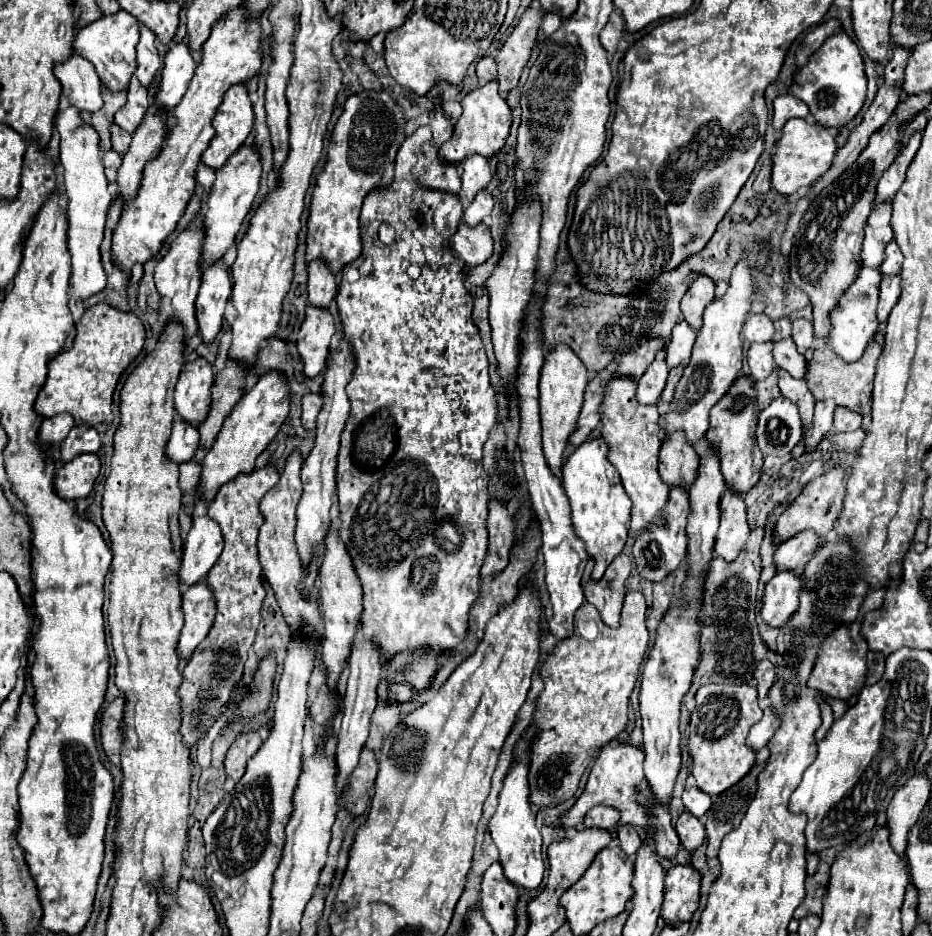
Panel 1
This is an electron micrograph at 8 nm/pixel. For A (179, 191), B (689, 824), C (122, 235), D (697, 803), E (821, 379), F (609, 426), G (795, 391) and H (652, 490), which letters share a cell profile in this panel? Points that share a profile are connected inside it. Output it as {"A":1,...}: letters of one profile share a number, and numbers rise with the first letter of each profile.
{"A":1,"B":2,"C":1,"D":3,"E":4,"F":5,"G":6,"H":5}

